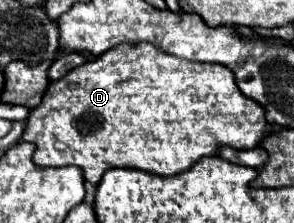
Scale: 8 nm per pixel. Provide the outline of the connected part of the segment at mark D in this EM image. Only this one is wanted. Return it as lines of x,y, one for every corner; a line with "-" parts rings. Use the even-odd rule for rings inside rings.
140,42
140,44
120,44
100,56
90,58
88,62
84,62
82,66
74,68
72,72
68,72
68,76
62,76
56,82
48,84
48,92
44,92
44,102
30,110
28,118
26,118
26,128
22,134
22,142
32,142
36,146
34,150
34,164
38,166
80,166
84,180
90,184
98,184
102,174
110,168
136,168
136,170
144,170
144,172
152,172
158,176
172,176
172,174
180,174
184,170
188,170
196,160
200,160
202,156
214,156
218,154
220,146
232,146
236,150
248,150
248,148
256,148
260,144
260,140
272,132
272,124
266,122
264,118
264,108
246,98
236,82
234,82
234,74
220,66
220,64
206,64
206,62
190,62
190,60
180,60
168,52
160,52
160,48
156,48
154,44
148,42

